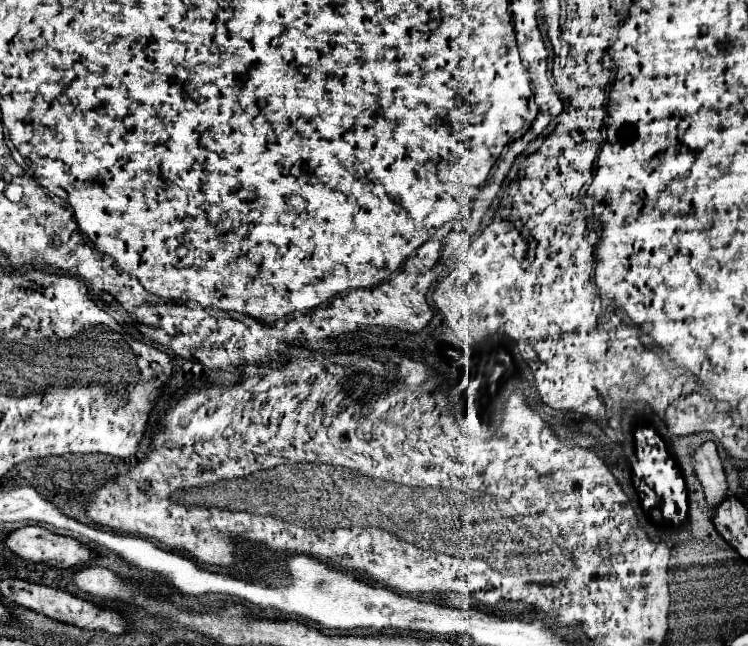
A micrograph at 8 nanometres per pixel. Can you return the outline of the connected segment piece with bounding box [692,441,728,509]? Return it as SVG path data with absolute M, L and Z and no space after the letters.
M712 441L704 443L698 453L692 459L696 477L700 479L704 493L706 493L706 501L710 503L712 509L716 509L724 497L728 497L728 485L726 485L726 475L722 469L722 461L718 457L716 445Z

